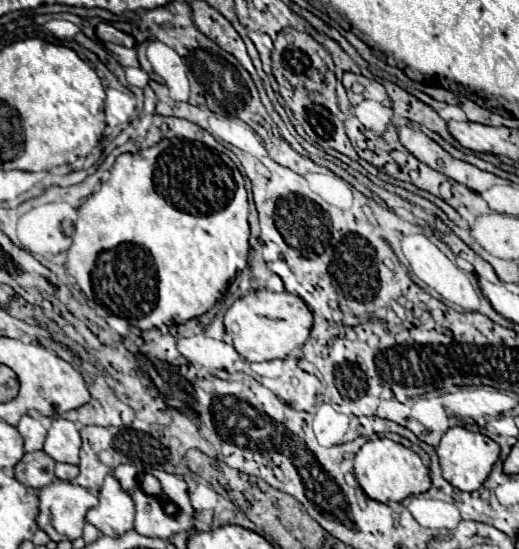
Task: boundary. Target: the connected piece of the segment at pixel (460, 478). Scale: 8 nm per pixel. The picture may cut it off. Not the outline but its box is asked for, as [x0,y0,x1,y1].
[438,427,500,491]

